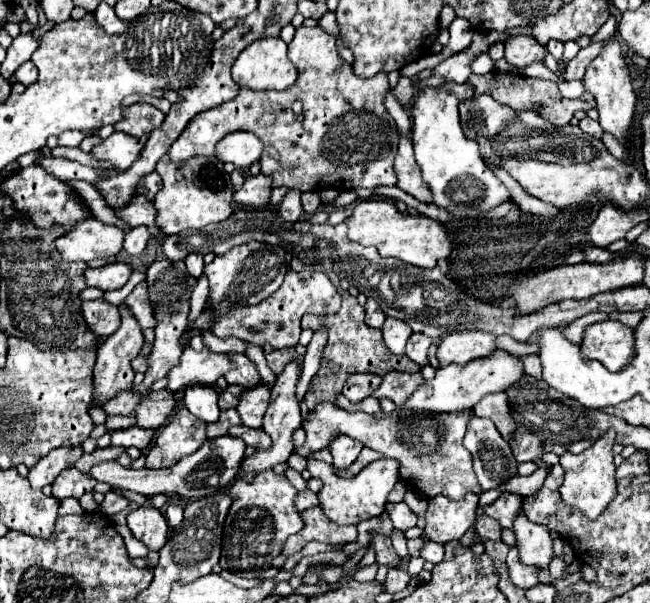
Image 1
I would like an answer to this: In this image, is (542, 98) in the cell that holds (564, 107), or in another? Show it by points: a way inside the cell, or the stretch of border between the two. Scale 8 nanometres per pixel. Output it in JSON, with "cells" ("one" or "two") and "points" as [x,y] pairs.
{"cells":"one","points":[[553,106]]}

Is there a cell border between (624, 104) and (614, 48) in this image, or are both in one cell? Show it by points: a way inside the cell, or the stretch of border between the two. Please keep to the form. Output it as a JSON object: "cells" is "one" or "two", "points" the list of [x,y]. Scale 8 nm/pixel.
{"cells":"one","points":[[606,74]]}

